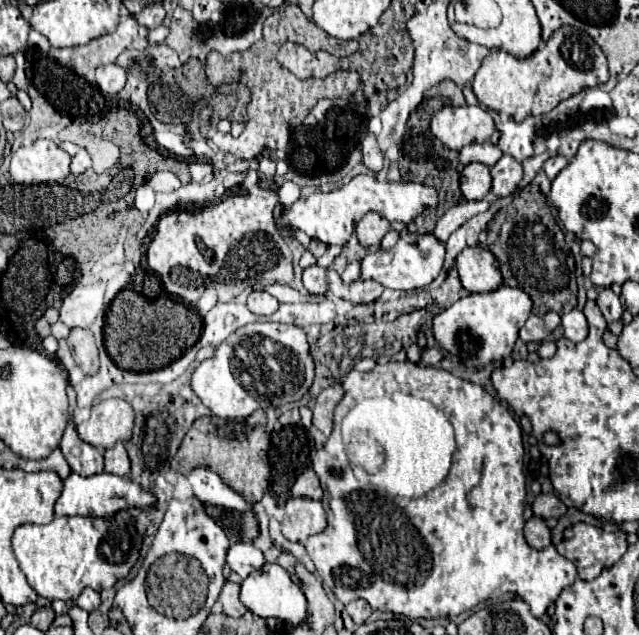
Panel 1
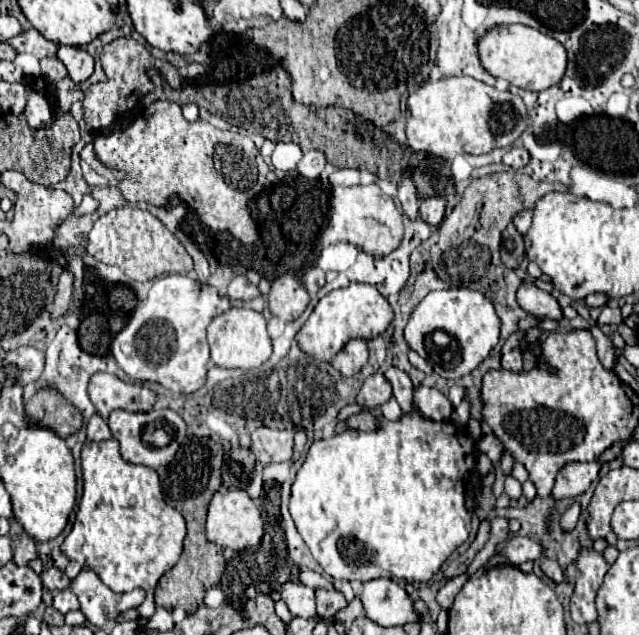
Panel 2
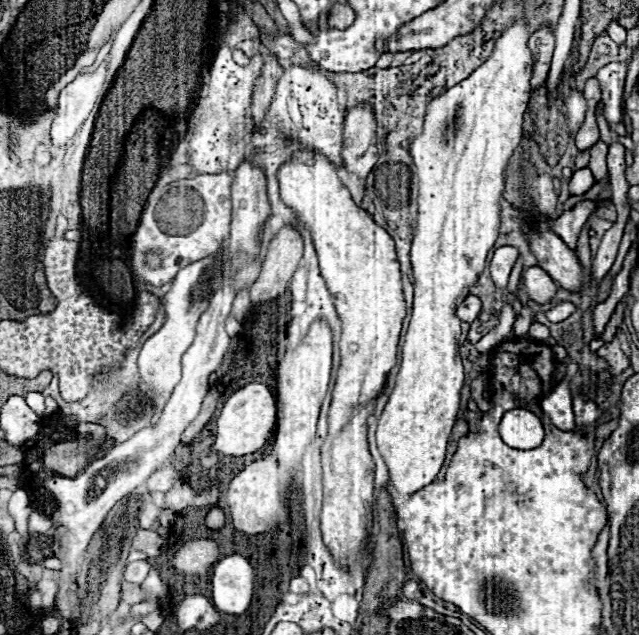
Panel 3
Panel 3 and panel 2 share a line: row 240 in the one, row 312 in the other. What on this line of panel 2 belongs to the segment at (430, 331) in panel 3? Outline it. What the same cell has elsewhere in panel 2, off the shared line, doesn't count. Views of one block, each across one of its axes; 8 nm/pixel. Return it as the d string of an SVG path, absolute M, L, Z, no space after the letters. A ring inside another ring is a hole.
M448 288L448 290L430 292L422 298L422 302L414 308L414 312L404 328L404 338L414 352L424 356L426 354L424 336L430 336L434 330L444 330L452 338L456 338L460 356L462 356L462 360L458 364L458 378L460 378L460 376L470 374L474 368L478 368L478 364L498 344L500 320L496 316L494 306L482 292L476 292L470 288Z

